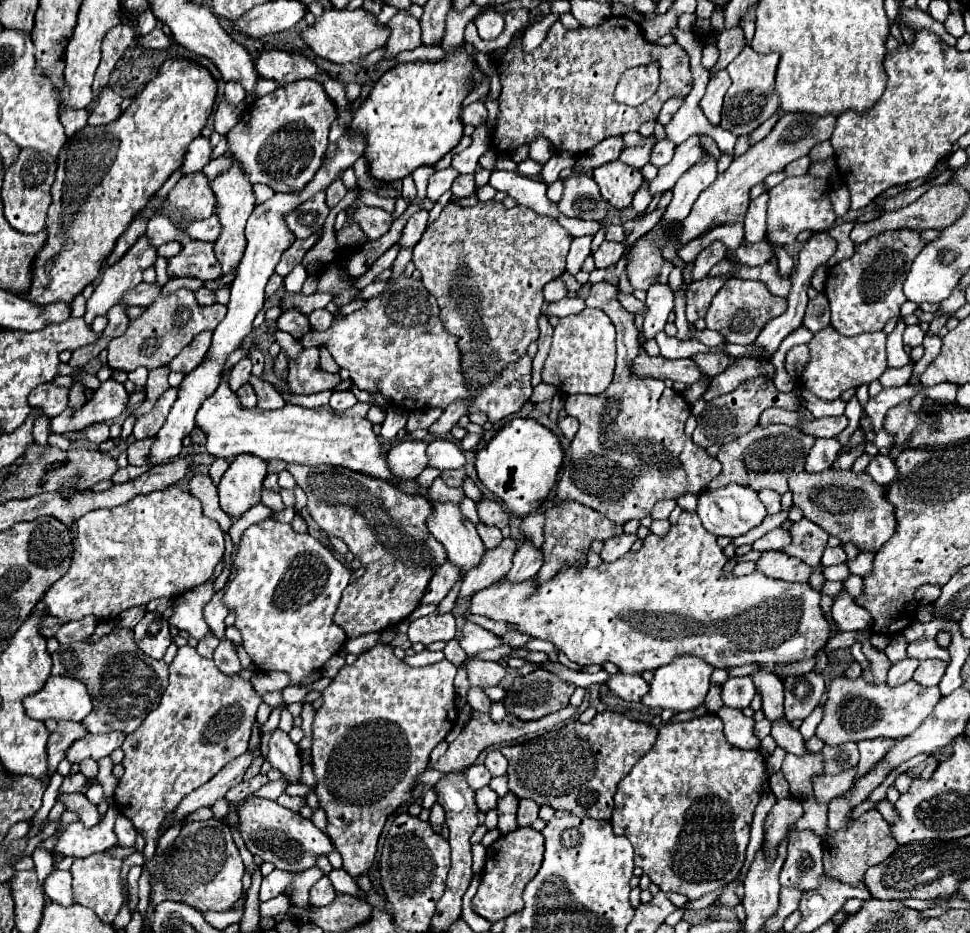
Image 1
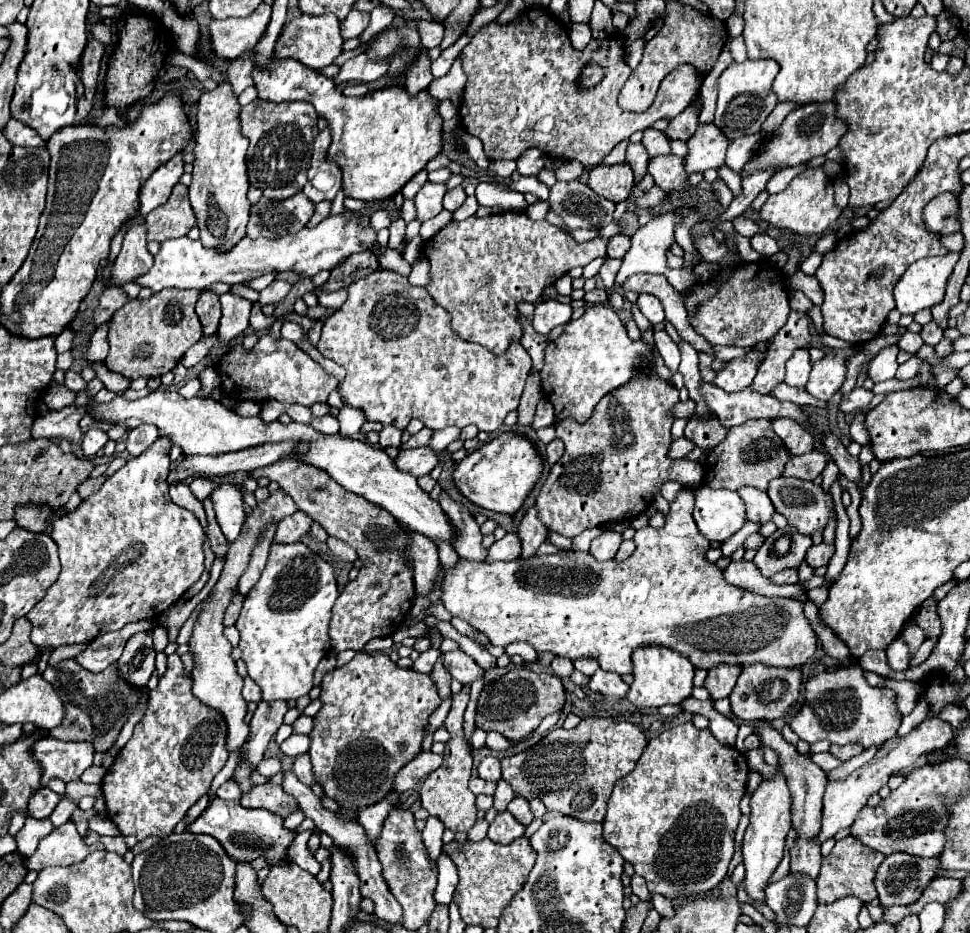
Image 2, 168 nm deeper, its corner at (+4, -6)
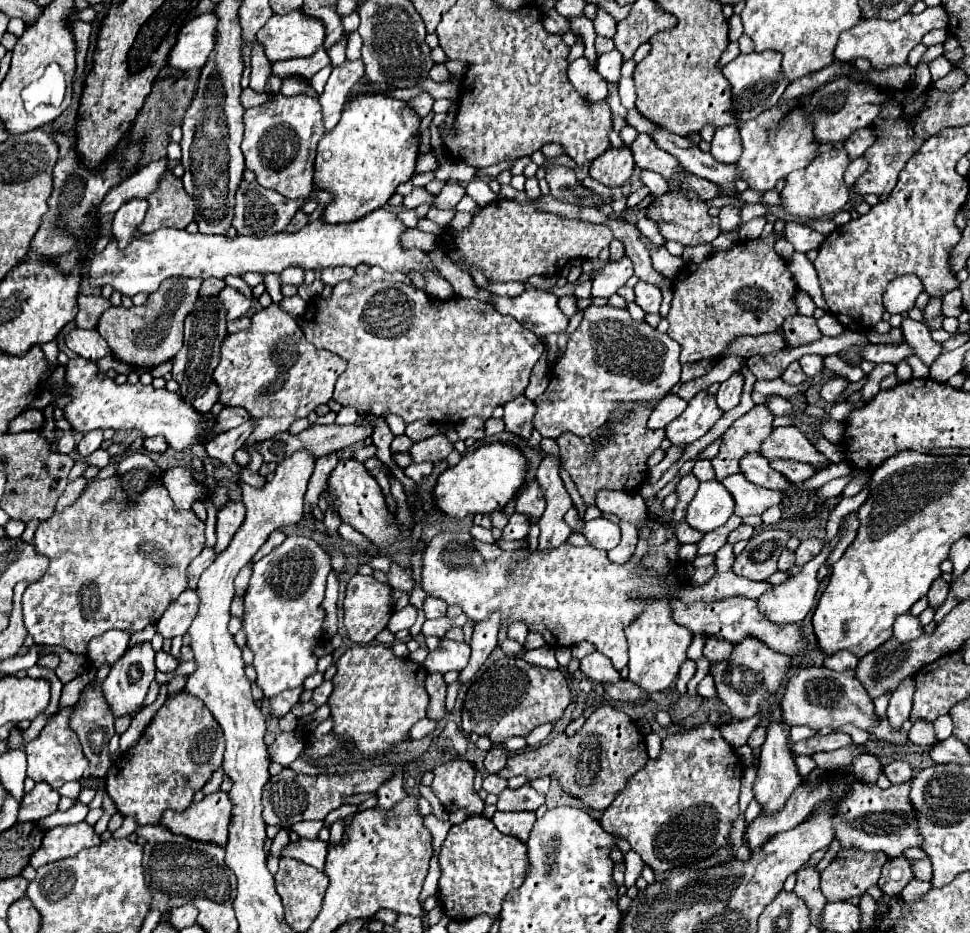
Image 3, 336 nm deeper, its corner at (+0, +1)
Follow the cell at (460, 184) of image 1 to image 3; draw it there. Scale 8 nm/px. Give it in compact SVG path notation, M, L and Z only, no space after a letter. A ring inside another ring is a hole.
M448 182L444 188L442 188L442 192L438 194L438 202L436 202L436 206L438 208L456 208L456 204L462 200L462 196L466 194L466 190L464 190L464 186L462 184L458 184L458 182Z

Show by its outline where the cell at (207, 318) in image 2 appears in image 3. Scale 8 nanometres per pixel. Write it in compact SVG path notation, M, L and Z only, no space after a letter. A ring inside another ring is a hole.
M210 278L210 280L204 280L202 282L202 288L200 288L200 296L202 298L210 298L210 296L218 296L220 290L226 286L224 280L220 278Z

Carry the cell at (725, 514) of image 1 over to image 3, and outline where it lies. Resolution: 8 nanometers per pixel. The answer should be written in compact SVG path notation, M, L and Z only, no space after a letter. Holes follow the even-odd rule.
M708 480L700 482L700 488L688 506L686 522L700 532L712 532L726 524L732 514L734 514L732 494L726 490L722 482Z

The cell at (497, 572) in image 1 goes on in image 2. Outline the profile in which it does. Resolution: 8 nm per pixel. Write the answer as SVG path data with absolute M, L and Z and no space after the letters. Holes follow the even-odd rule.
M506 533L500 541L494 541L494 545L488 549L486 561L510 561L520 557L520 541L516 533Z

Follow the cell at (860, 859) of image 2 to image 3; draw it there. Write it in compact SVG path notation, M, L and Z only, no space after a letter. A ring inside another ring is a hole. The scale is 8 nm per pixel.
M856 848L838 852L822 872L822 894L828 902L866 894L870 886L878 884L880 868L886 860L888 856L882 852L862 852Z

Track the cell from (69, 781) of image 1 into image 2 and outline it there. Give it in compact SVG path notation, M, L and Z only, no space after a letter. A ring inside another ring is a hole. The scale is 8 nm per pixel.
M42 787L42 789L38 789L38 793L34 793L30 797L28 815L34 817L34 819L46 819L54 811L54 807L56 807L58 801L60 801L60 797L52 789Z

